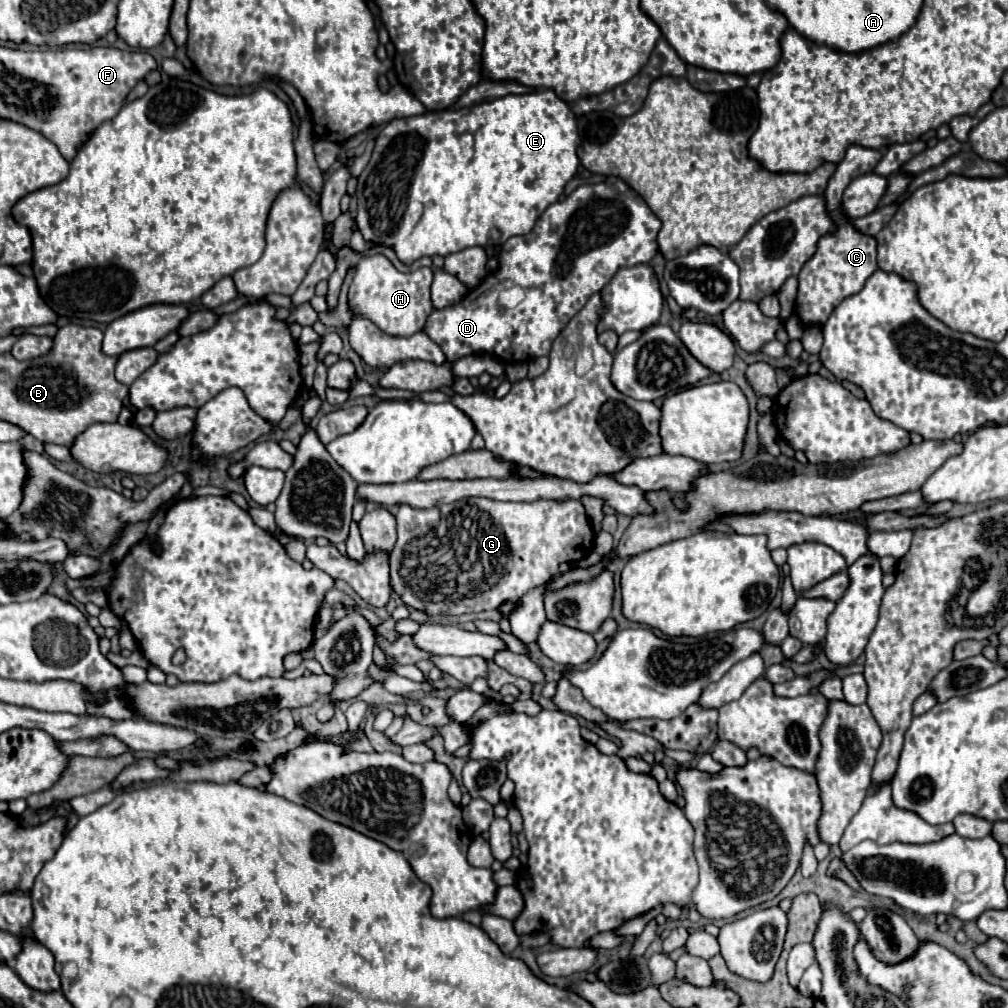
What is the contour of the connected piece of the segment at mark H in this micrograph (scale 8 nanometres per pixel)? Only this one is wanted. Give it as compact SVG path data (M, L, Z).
M377 254L357 262L355 278L349 286L349 306L353 312L373 320L385 334L391 336L413 336L425 328L429 314L433 312L431 304L431 268L417 268L415 272L399 272L389 258Z

